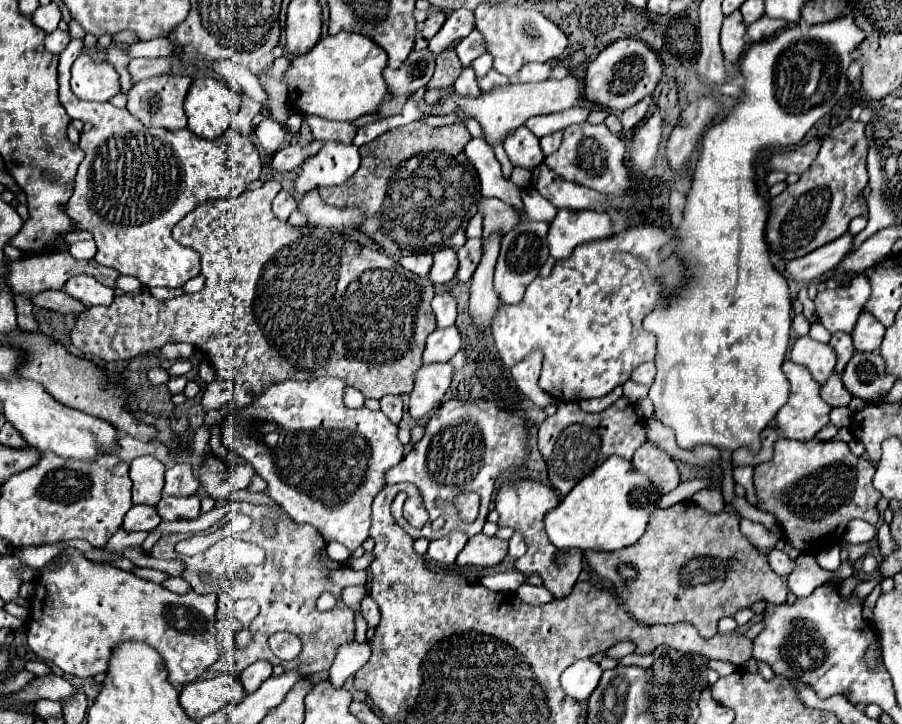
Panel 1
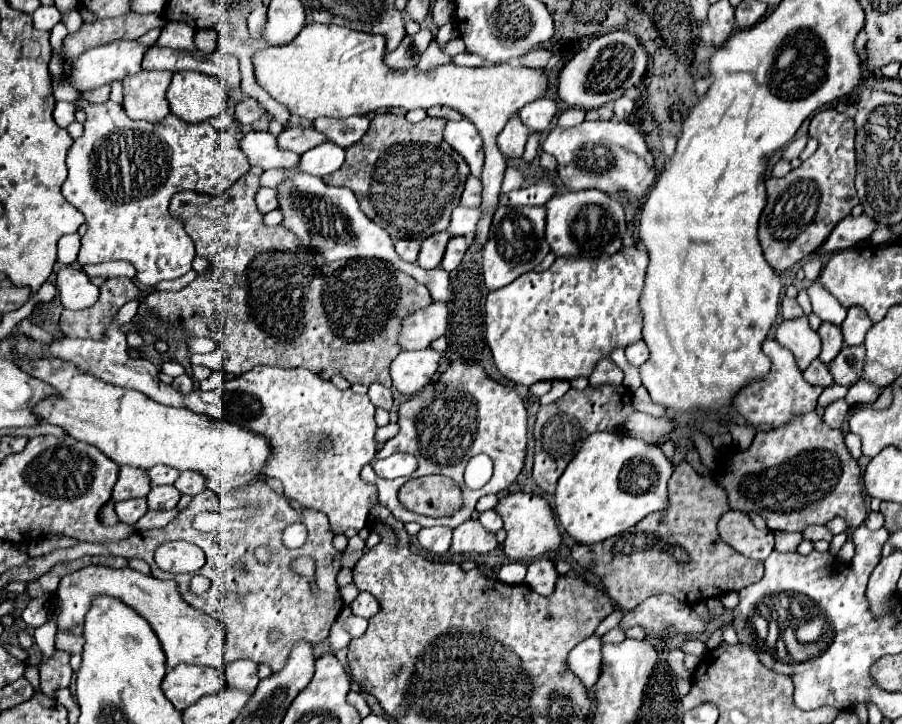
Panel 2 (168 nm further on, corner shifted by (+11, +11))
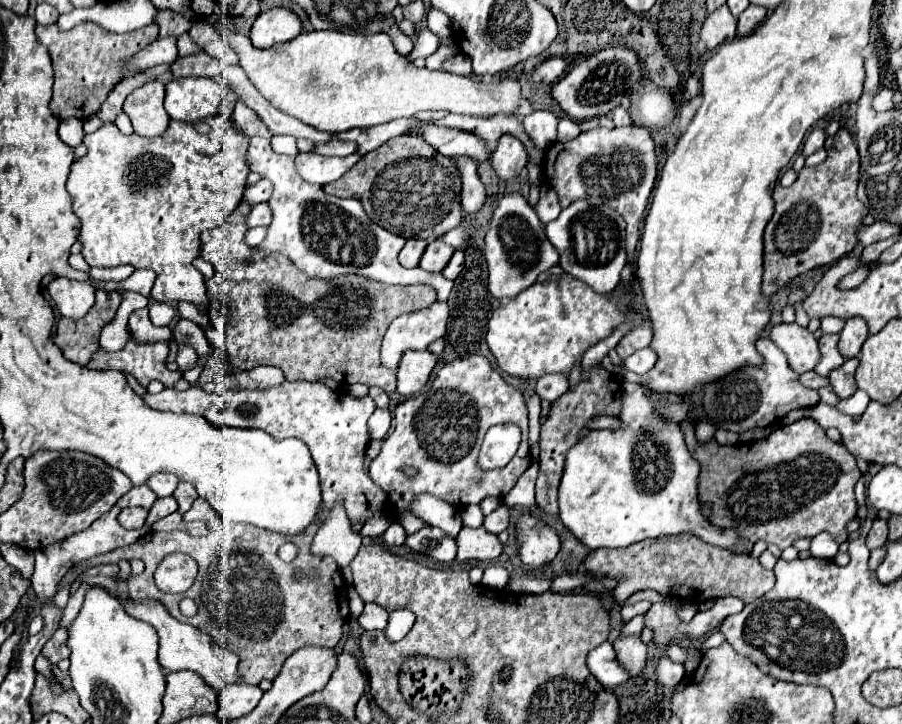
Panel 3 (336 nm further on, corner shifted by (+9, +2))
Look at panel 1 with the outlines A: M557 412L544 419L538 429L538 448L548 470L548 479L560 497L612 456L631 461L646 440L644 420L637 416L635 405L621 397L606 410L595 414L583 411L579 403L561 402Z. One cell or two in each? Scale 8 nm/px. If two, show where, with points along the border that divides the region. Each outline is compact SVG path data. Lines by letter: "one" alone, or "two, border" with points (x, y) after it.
A: one

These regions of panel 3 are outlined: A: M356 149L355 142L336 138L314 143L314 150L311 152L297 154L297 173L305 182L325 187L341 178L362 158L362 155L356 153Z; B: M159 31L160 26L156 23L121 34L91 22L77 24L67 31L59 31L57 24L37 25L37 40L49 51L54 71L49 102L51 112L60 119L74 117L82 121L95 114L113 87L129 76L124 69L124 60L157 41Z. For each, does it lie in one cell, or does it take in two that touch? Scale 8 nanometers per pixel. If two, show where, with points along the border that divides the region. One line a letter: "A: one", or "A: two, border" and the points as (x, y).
A: two, border (312, 152), (330, 156), (344, 156), (355, 153)
B: one

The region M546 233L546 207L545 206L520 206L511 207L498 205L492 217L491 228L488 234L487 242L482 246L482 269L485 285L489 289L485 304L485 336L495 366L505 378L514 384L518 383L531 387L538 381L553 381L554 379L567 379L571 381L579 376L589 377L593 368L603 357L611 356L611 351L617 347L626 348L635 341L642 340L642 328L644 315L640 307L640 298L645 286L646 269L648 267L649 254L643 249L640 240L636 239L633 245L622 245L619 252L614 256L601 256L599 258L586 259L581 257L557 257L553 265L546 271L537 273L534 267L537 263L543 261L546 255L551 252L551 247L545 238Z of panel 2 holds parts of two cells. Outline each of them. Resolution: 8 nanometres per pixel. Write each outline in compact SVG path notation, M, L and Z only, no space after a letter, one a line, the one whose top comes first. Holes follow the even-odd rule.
M498 205L492 217L487 242L482 246L482 269L489 292L501 289L517 277L532 271L551 252L545 238L546 207Z
M636 239L633 245L622 245L620 251L614 253L614 256L601 256L593 259L586 259L578 256L557 257L553 265L546 271L541 271L539 273L534 270L528 271L517 277L515 281L505 285L505 287L501 287L501 289L491 291L487 294L484 338L486 338L489 344L495 366L499 369L500 373L502 373L509 382L525 385L526 387L531 387L533 383L535 384L538 381L553 381L554 379L567 379L567 381L571 381L581 375L588 378L601 358L611 356L611 351L615 350L617 347L626 348L631 343L642 340L644 315L640 307L640 298L645 286L646 269L649 265L648 255L646 250L643 249L640 240Z

